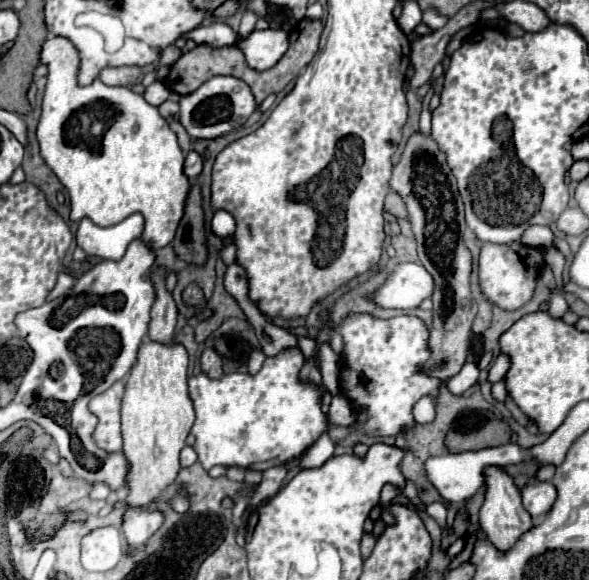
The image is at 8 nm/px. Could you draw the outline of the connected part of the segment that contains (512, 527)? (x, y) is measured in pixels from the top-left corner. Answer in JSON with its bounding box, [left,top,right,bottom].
[479,468,535,552]

